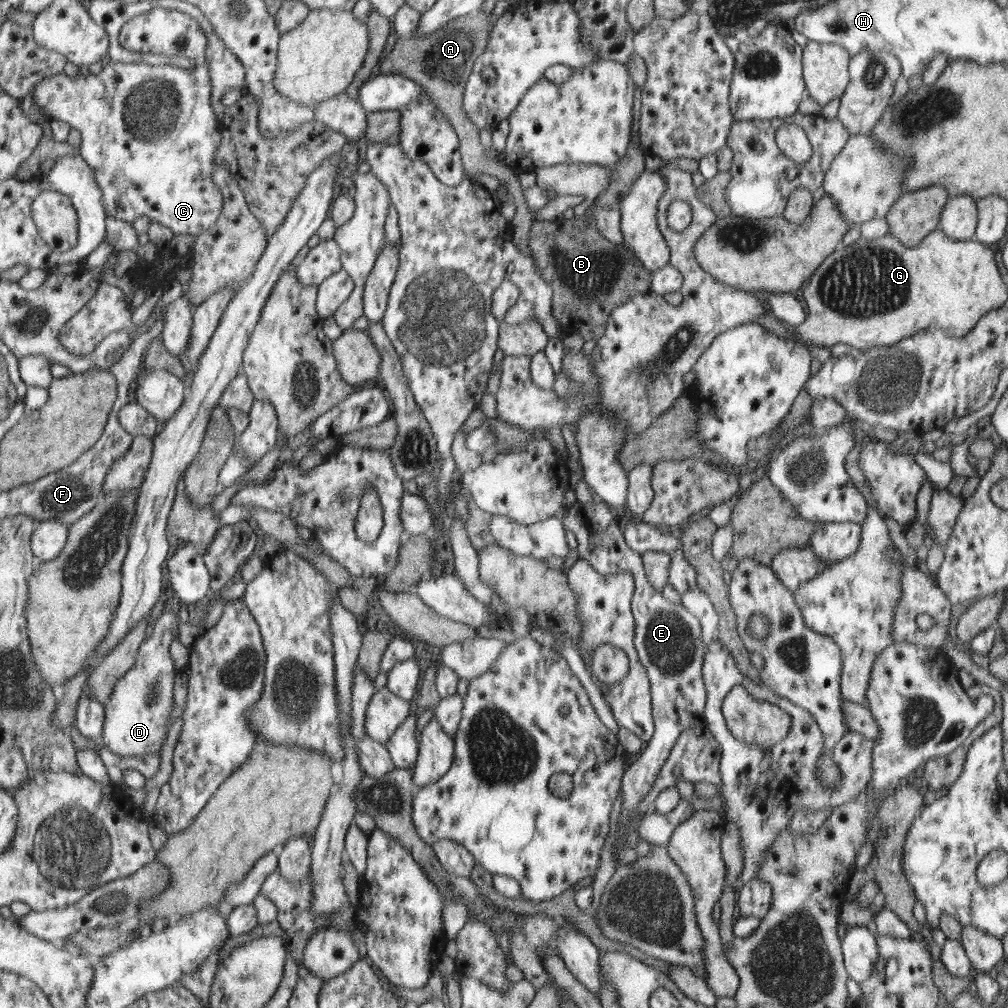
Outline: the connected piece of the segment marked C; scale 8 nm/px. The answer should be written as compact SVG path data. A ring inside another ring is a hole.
M110 62L97 75L85 76L79 73L75 77L69 77L62 72L51 78L44 78L32 88L31 94L34 95L36 103L44 107L46 115L70 123L80 131L79 152L98 179L108 215L130 223L133 223L136 217L144 215L150 217L150 221L156 221L170 228L174 235L198 236L214 227L220 214L223 213L223 193L214 181L215 154L223 140L221 123L211 102L212 86L208 66L194 66L191 69L176 67L168 70L174 70L176 74L174 76L176 80L172 82L172 94L178 96L174 104L176 106L174 126L164 136L148 142L142 142L134 134L130 134L128 124L124 120L126 98L132 94L134 86L130 80L126 80L126 76L122 76L120 82L118 72L124 72L123 63Z

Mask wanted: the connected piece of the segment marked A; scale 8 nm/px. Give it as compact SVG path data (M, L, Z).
M481 9L472 15L461 16L456 19L456 24L451 23L427 36L403 36L398 39L394 49L382 60L378 73L396 73L405 77L415 79L427 90L434 103L444 116L450 120L458 138L460 140L460 152L462 152L462 164L468 170L470 175L490 174L506 183L508 193L512 196L512 201L516 206L516 211L512 219L513 234L516 234L516 246L524 250L524 254L531 257L530 251L530 230L532 229L533 213L530 212L526 204L523 188L520 181L512 173L511 167L508 167L500 158L495 162L484 156L486 149L480 142L479 129L464 112L464 93L466 83L470 73L473 71L475 60L485 51L489 41L489 33L493 30L492 18L494 12L486 13Z

